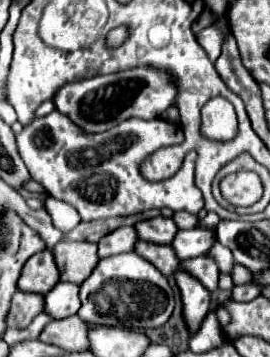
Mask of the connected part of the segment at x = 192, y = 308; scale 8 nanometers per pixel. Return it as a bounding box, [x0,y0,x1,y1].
[175,268,211,332]

